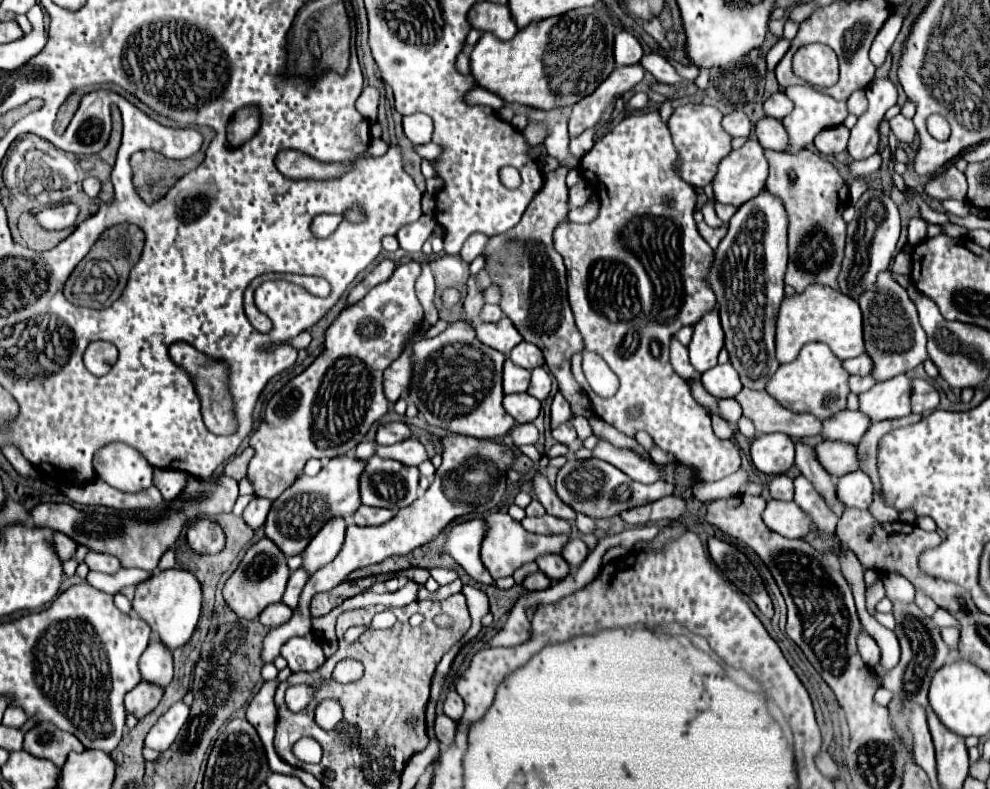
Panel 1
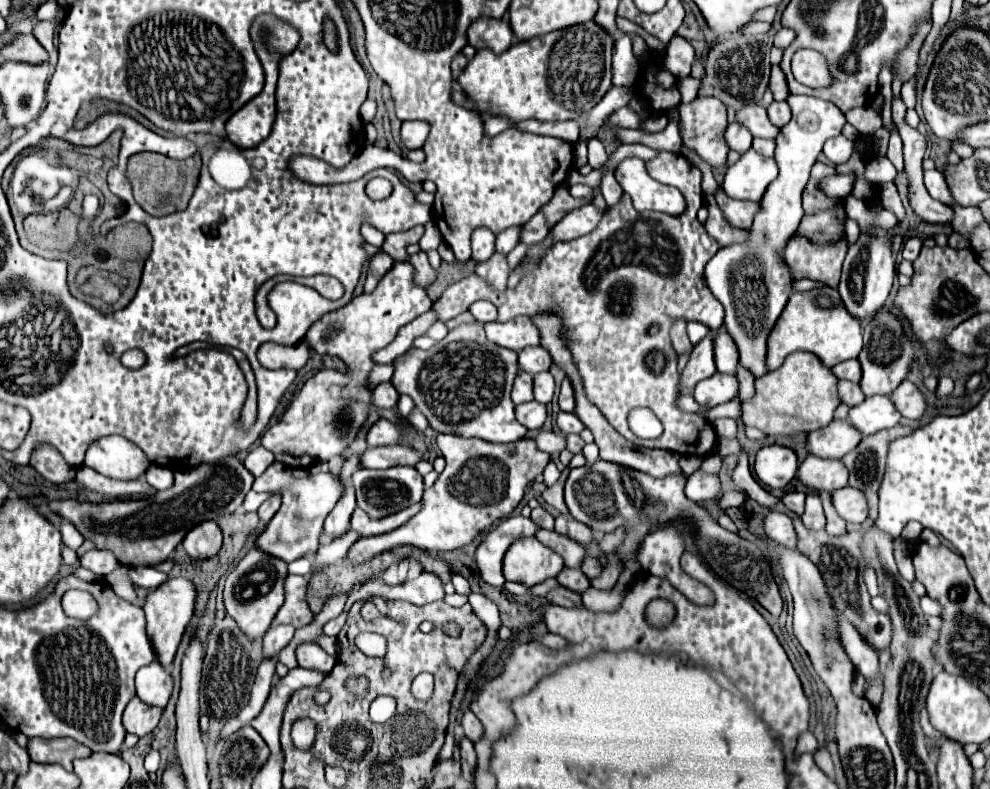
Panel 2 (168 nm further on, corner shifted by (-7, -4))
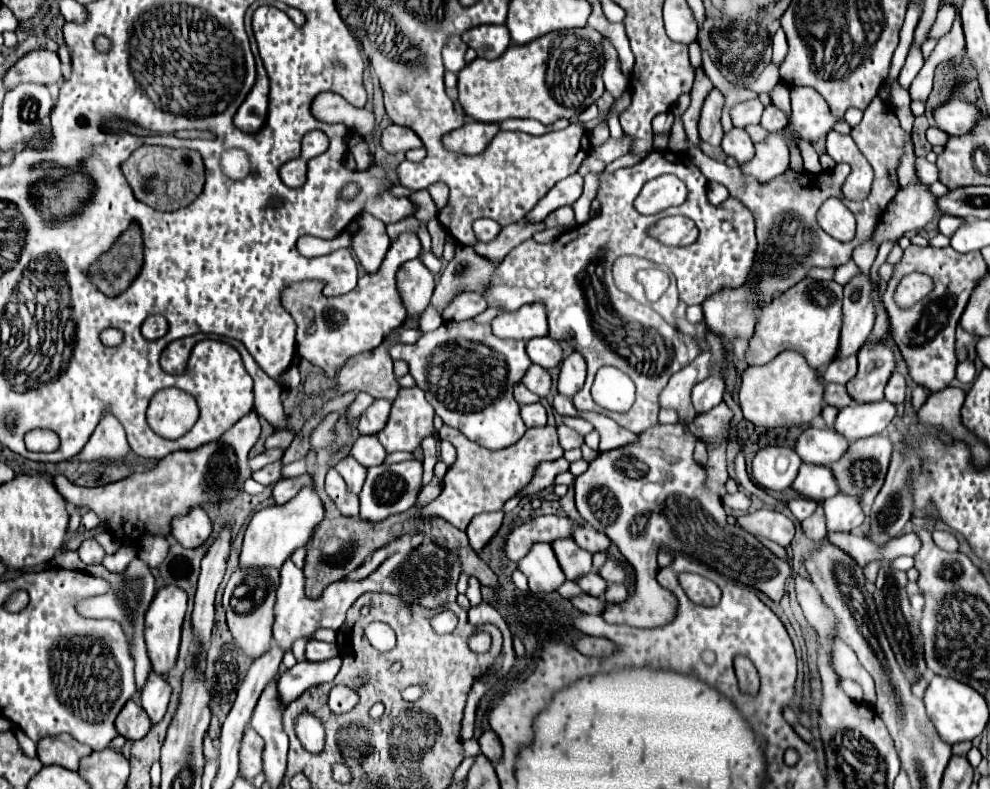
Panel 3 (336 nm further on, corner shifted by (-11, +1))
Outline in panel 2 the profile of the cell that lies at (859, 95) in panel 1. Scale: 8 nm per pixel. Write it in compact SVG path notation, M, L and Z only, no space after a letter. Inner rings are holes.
M861 106L861 108L853 108L849 112L845 112L845 118L851 126L857 128L859 134L875 134L883 122L881 122L881 114L873 112L869 106Z

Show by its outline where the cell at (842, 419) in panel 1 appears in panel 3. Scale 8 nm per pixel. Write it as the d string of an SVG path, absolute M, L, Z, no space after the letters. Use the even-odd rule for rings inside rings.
M807 427L795 443L795 451L805 463L819 463L819 465L835 463L837 459L841 459L847 447L849 441L829 427L825 429Z

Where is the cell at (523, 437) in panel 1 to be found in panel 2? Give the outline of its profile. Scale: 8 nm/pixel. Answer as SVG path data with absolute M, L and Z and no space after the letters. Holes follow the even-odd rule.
M541 430L541 432L537 432L535 442L537 442L537 448L547 452L547 454L561 452L567 446L565 434L561 434L561 432L545 432L545 430Z

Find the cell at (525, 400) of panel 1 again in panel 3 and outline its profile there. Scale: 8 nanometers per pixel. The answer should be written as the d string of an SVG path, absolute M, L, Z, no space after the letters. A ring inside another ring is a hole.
M531 403L521 407L521 417L527 427L541 427L547 423L547 413L541 403Z

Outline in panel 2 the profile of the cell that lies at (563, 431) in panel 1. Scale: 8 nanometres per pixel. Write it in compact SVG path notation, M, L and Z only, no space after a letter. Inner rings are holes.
M559 412L557 414L557 426L563 434L571 434L571 432L579 434L585 428L583 422L573 412Z

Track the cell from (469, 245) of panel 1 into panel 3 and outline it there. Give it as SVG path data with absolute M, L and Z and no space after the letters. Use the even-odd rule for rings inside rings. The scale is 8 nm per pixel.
M477 219L477 221L473 223L473 231L475 231L475 237L477 237L479 241L489 243L489 241L493 241L493 239L499 235L501 227L499 227L499 223L495 223L495 221L491 221L491 219Z

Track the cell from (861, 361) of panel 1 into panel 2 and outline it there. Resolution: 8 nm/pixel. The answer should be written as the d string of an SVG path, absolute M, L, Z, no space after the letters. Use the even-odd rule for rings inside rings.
M845 360L843 364L837 364L831 368L831 372L839 380L849 380L849 382L859 382L861 380L861 368L857 360Z

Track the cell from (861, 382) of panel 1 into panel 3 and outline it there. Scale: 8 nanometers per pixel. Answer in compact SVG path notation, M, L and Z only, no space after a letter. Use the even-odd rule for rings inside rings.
M835 383L825 385L825 401L827 401L827 405L835 405L839 409L853 403L849 393L847 393L847 387L845 385L835 385Z

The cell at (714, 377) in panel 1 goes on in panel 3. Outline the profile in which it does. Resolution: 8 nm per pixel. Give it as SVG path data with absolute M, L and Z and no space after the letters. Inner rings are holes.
M711 375L705 381L695 385L693 391L693 407L697 413L707 413L709 409L713 409L715 405L719 405L723 401L723 393L725 393L725 381L721 381L719 375Z

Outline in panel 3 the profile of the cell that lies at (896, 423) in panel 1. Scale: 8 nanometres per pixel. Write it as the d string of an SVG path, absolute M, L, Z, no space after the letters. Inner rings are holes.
M873 435L873 437L857 439L855 443L851 443L849 449L847 449L847 453L835 465L831 465L833 475L835 475L837 483L839 483L839 489L843 493L849 493L849 495L859 497L859 501L863 505L863 511L867 515L871 511L873 499L877 497L879 489L883 487L891 453L893 453L893 441L887 435Z

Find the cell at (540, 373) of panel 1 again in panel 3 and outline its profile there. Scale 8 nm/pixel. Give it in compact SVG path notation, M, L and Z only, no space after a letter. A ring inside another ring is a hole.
M531 365L529 371L525 373L525 377L523 377L521 381L523 381L533 393L537 393L539 397L547 397L549 391L551 391L551 385L553 385L549 371L543 369L543 367L539 367L539 365Z

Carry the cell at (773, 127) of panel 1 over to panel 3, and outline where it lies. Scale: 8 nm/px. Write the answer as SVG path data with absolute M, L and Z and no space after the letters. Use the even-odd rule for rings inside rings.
M751 99L751 101L743 101L737 103L731 109L731 119L735 127L747 127L747 125L757 125L763 113L763 103L759 99Z

